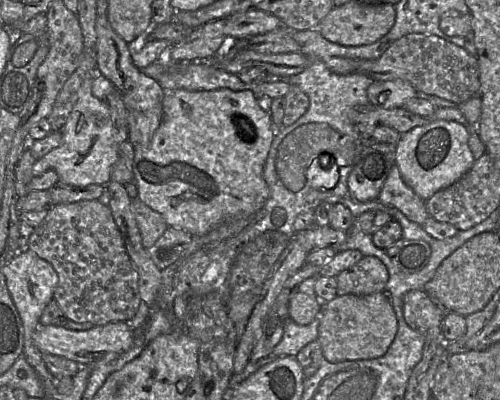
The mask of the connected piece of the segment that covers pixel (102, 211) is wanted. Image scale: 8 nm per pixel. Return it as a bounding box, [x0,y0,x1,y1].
[27,200,141,326]

